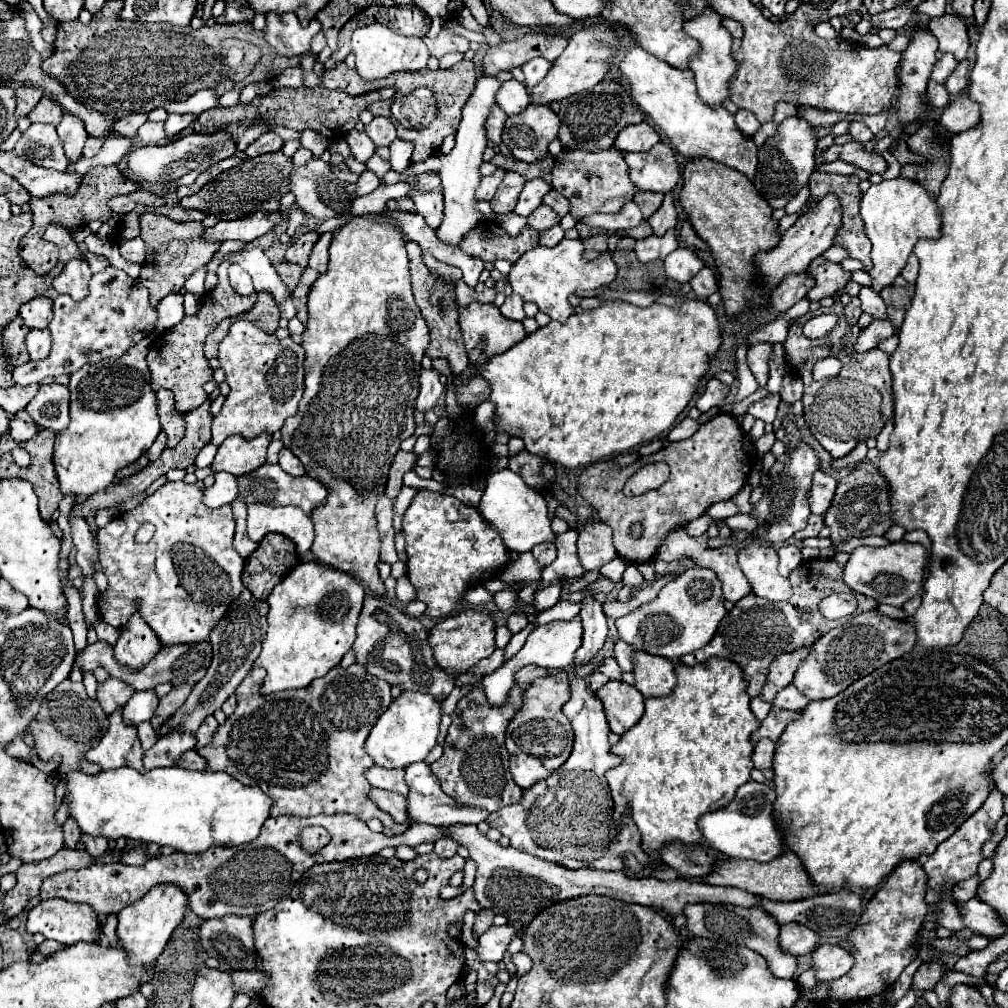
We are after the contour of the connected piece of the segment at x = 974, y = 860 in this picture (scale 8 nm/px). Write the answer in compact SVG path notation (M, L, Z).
M992 789L990 795L986 797L984 805L968 817L968 821L964 821L954 833L950 839L942 841L936 849L936 853L932 853L930 857L926 857L926 861L922 863L922 869L928 873L928 875L940 875L936 883L930 883L928 885L928 893L926 893L926 901L932 905L934 899L940 897L940 889L944 883L948 885L956 885L958 881L962 879L968 879L972 875L976 875L976 869L978 869L978 863L982 861L982 843L992 835L994 831L994 825L996 821L1004 815L1004 807L1002 807L1002 793L998 793L998 789Z

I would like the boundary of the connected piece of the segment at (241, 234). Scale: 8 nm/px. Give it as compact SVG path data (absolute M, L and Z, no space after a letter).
M250 213L250 217L242 217L242 221L220 221L218 225L206 229L204 237L206 241L228 241L228 239L240 239L240 241L254 241L280 225L284 221L282 213Z

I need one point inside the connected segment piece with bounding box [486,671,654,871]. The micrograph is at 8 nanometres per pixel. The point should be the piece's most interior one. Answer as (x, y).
(564, 820)

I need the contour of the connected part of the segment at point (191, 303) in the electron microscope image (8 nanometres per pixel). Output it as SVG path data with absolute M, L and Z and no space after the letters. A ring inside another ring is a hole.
M186 293L184 295L186 315L196 315L200 311L200 299L202 299L202 295L192 295L192 293Z

